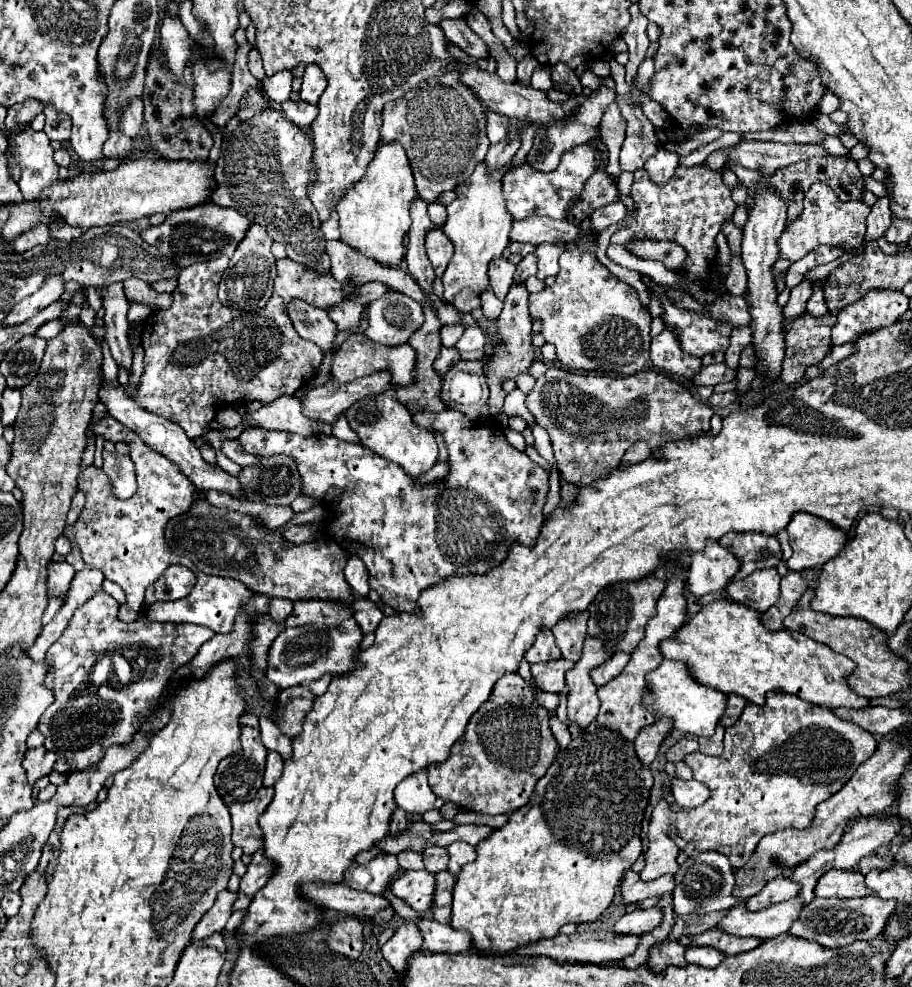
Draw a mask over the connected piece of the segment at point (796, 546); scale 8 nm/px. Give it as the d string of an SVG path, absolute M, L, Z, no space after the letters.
M794 513L786 531L790 535L788 543L794 551L786 565L792 571L802 571L808 567L822 569L822 565L846 545L844 531L810 513Z

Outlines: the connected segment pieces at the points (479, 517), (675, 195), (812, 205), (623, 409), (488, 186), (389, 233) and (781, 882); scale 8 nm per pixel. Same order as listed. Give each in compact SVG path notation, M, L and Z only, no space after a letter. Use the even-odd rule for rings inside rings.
M422 411L422 413L416 413L414 415L414 423L418 427L426 427L430 433L440 433L444 437L444 443L446 443L446 449L448 449L448 465L450 465L450 471L446 473L446 477L442 479L436 479L432 483L418 483L414 477L406 475L402 467L396 467L392 463L388 463L388 459L380 459L376 453L368 451L368 447L360 445L360 443L348 443L348 441L340 441L332 435L310 435L310 437L302 437L302 435L294 435L294 433L284 433L284 431L266 431L266 429L258 429L258 427L252 427L252 429L246 429L238 441L240 445L244 447L246 453L254 455L254 457L272 457L272 455L290 455L296 465L298 465L298 473L300 473L300 479L302 479L302 495L308 495L312 497L314 501L319 501L325 506L326 509L332 509L334 515L330 519L326 519L326 533L348 553L348 557L358 557L364 561L366 565L366 571L368 571L368 585L370 589L374 589L384 605L392 605L396 611L406 611L406 613L414 613L416 611L416 601L420 597L420 593L432 585L438 585L442 583L444 579L448 577L464 577L464 575L484 575L490 571L490 567L498 567L502 559L506 559L508 555L508 549L514 545L514 543L520 543L520 545L526 545L526 547L532 547L540 535L540 529L542 529L542 507L546 503L546 495L548 495L548 473L538 467L536 463L530 461L530 457L522 451L516 451L502 427L498 421L494 419L478 419L478 421L472 421L468 419L464 413L460 411L440 411L440 413L430 413L430 411Z
M704 165L678 167L676 175L664 187L656 187L654 183L648 183L646 171L636 171L630 197L634 199L638 213L634 221L628 223L626 229L622 227L618 233L612 235L612 243L628 245L634 241L650 239L650 241L674 241L682 245L686 249L684 265L678 269L678 273L684 275L682 291L690 293L692 299L696 299L702 305L718 299L720 293L710 293L712 289L708 287L708 281L712 279L710 273L714 271L718 255L716 235L720 233L726 221L732 221L732 215L736 211L732 191L730 187L724 185L722 173Z
M816 183L810 187L804 199L804 211L796 223L790 223L788 229L782 233L778 239L780 243L780 257L773 267L775 280L785 273L792 262L806 257L812 247L820 247L824 243L832 247L862 247L864 245L864 233L866 233L866 217L870 213L870 207L864 205L862 201L846 201L842 203L836 193L830 191L828 185ZM786 259L790 259L786 260Z
M550 367L544 377L538 377L532 393L526 397L526 407L536 423L548 431L564 479L580 487L616 469L636 441L644 441L652 457L670 441L694 439L708 431L712 417L708 405L700 403L668 375L656 371L640 371L630 377L612 379Z
M480 161L474 167L474 173L454 187L456 199L446 205L448 219L442 227L442 231L448 235L456 249L442 277L446 301L454 301L454 295L464 287L484 291L488 287L488 263L492 261L492 257L502 255L504 247L508 245L508 233L514 219L508 213L502 195L502 177L506 175L506 171L508 167L490 171L486 161Z
M380 141L374 159L368 163L366 175L358 183L354 183L354 187L348 189L336 205L336 211L340 215L342 241L382 265L400 265L400 261L404 259L402 239L410 229L410 205L416 197L418 193L404 147L396 141Z
M778 875L774 877L758 895L754 895L752 899L746 901L746 907L750 911L760 911L772 903L782 903L788 901L792 897L796 897L800 893L800 885L796 881L792 881L786 875Z

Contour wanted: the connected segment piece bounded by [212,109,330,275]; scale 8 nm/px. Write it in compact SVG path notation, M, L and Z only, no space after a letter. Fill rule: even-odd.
M268 109L242 123L222 139L222 153L216 161L214 177L218 181L212 203L232 207L252 215L274 241L284 243L292 261L304 265L318 275L330 273L330 257L326 255L326 237L320 231L318 213L308 199L308 185L316 179L312 167L312 141L282 111Z

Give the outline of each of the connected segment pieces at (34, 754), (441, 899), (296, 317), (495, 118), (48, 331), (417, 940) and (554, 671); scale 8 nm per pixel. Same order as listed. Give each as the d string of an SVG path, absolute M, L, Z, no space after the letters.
M44 745L34 747L34 749L28 749L26 751L26 757L24 757L24 763L22 763L24 769L26 769L28 781L34 783L38 777L50 775L54 761L56 761L56 753L48 751Z
M442 871L442 873L436 873L436 879L438 879L438 883L436 883L436 905L450 905L456 877L450 871Z
M304 301L288 303L288 315L292 319L294 329L302 339L308 339L322 347L322 351L330 351L336 337L336 323L330 321L324 309L318 309Z
M486 111L486 135L490 143L498 143L500 139L504 139L506 131L508 131L508 117Z
M56 319L56 321L52 321L52 323L44 325L44 327L40 327L40 331L36 331L36 335L44 337L44 339L52 339L52 337L56 337L56 335L58 335L62 329L64 329L63 320Z
M404 923L398 927L394 937L384 943L382 955L394 971L404 971L408 957L422 947L422 933L416 923Z
M566 659L548 661L548 663L536 663L536 665L532 665L532 677L538 681L542 691L562 693L564 687L566 687L564 673L568 669L572 669L572 667L574 667L574 663L566 661Z

